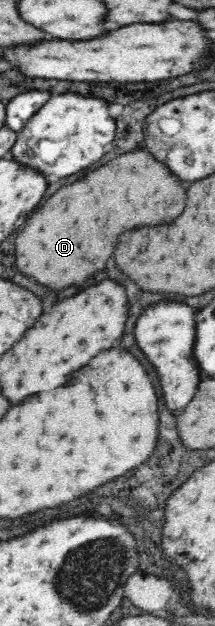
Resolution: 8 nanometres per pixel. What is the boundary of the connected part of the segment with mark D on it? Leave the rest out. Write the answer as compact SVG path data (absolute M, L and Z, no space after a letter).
M150 152L122 154L84 178L62 186L34 212L16 238L18 268L54 290L86 280L112 258L116 236L136 226L172 222L186 206L186 188Z

